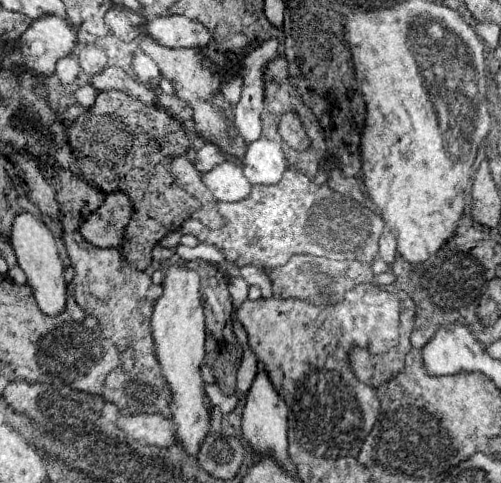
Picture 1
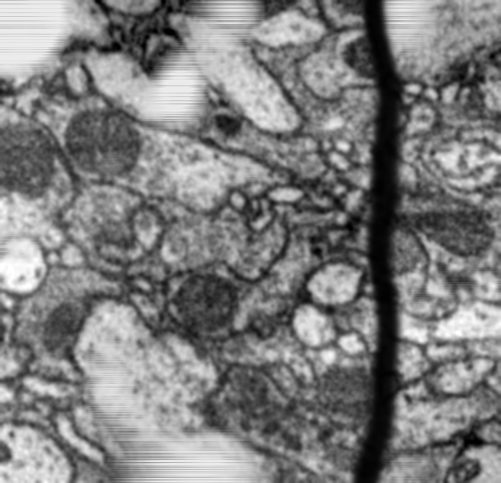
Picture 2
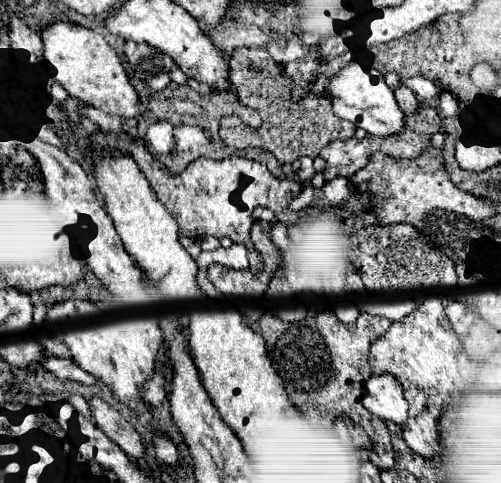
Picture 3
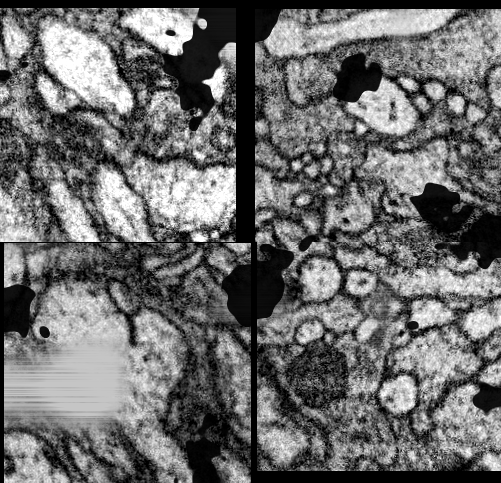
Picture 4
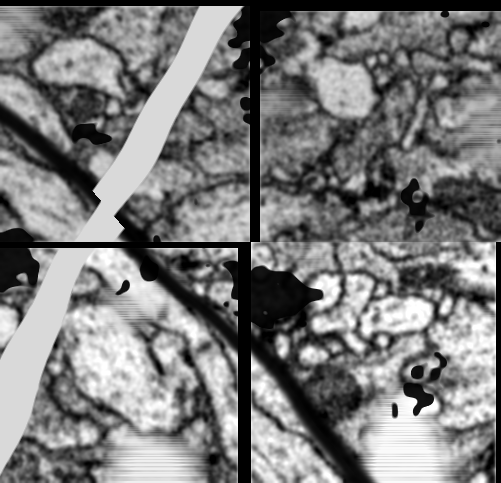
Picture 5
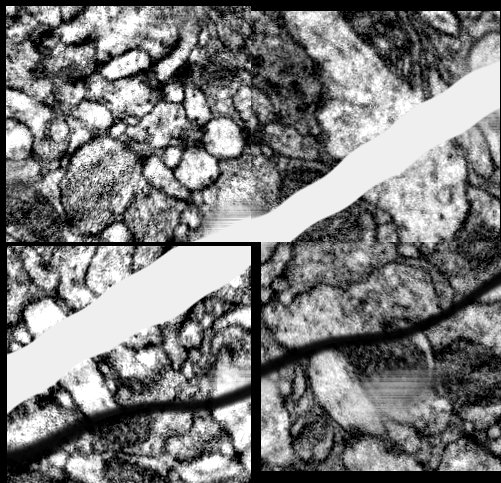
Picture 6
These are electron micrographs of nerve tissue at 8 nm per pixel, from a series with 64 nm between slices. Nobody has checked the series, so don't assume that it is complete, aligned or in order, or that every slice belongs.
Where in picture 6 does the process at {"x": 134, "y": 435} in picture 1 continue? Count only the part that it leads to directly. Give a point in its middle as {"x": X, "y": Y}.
{"x": 209, "y": 469}

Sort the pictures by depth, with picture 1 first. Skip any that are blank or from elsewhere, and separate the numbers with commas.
1, 6, 2, 4, 3, 5

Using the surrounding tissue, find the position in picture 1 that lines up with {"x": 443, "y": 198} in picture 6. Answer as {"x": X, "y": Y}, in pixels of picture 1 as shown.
{"x": 441, "y": 227}

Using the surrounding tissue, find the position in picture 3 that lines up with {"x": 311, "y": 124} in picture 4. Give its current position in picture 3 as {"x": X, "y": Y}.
{"x": 309, "y": 128}

